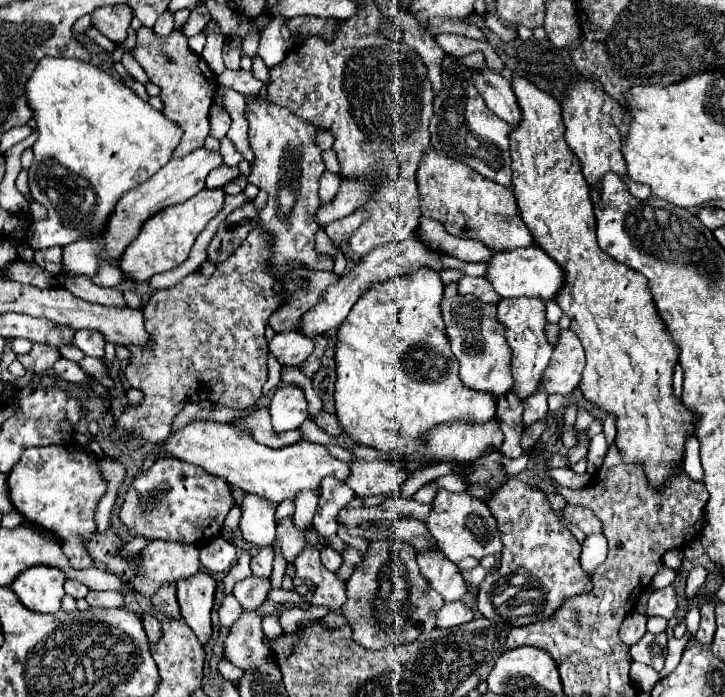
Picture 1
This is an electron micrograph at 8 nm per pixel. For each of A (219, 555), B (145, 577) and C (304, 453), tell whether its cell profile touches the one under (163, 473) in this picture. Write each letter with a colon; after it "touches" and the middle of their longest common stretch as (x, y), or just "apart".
A: touches (209, 540)
B: touches (174, 541)
C: touches (190, 464)

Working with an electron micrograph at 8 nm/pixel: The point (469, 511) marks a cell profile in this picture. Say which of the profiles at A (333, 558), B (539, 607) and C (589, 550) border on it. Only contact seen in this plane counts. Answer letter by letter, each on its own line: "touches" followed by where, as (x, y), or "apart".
A: apart
B: touches (496, 524)
C: apart

